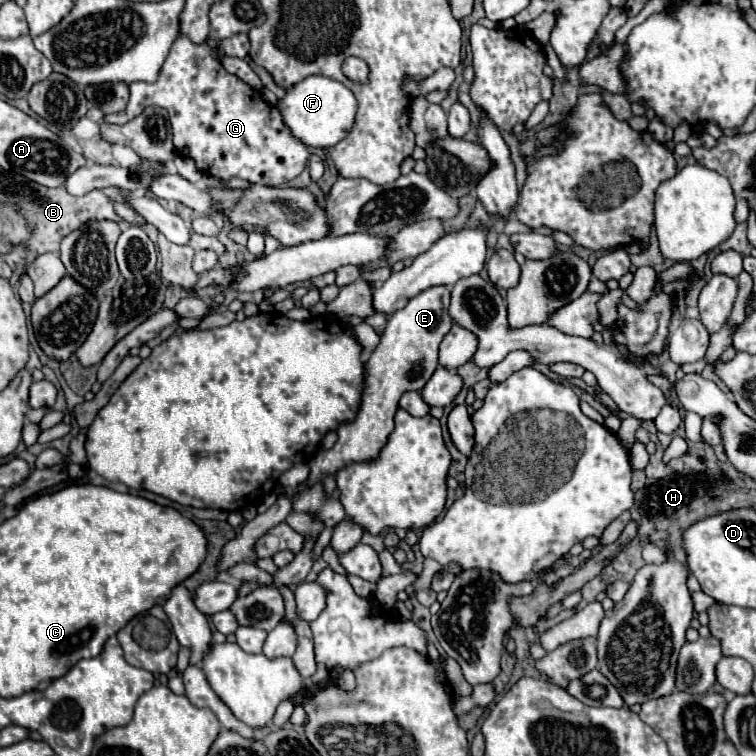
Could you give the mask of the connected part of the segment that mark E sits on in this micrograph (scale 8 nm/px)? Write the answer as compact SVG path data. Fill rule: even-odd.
M439 285L421 291L401 311L391 315L381 333L381 343L375 347L369 361L365 363L359 409L353 421L343 421L337 427L339 435L337 443L329 451L319 451L311 459L311 475L307 479L309 485L321 481L329 473L337 473L349 463L369 461L379 455L389 433L393 431L393 415L399 407L401 395L405 391L421 391L439 365L437 363L439 343L453 325L447 309L449 309L449 289L445 285Z

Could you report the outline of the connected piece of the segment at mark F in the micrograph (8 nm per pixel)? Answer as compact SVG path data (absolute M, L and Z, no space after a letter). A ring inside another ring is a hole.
M313 75L291 87L285 95L285 99L279 101L277 109L283 115L285 125L291 129L295 137L299 137L309 147L333 147L341 139L345 139L353 127L357 101L355 95L339 81Z

